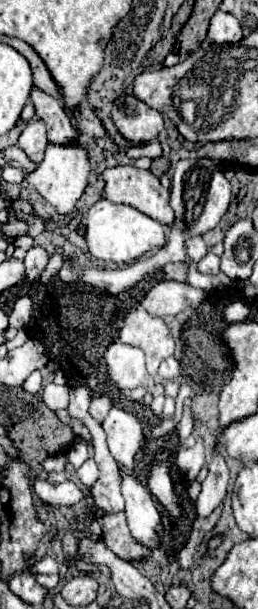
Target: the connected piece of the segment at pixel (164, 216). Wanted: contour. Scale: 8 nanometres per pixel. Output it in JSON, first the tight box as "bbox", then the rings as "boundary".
{"bbox":[102,165,174,225],"boundary":[[[116,165],[116,167],[108,167],[102,171],[102,179],[104,179],[104,189],[102,189],[102,197],[112,201],[112,203],[124,203],[130,205],[142,213],[146,213],[148,217],[172,225],[174,221],[174,213],[170,207],[170,193],[160,185],[158,177],[154,177],[150,171],[142,171],[136,169],[132,165]]]}

